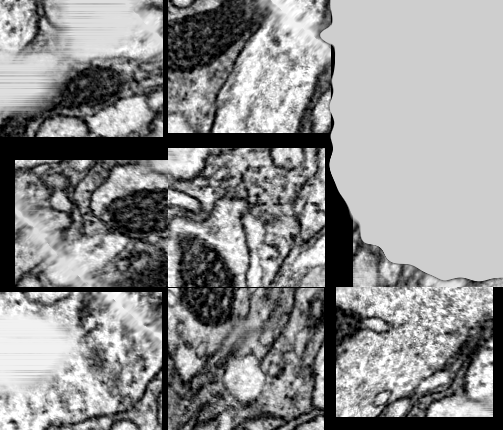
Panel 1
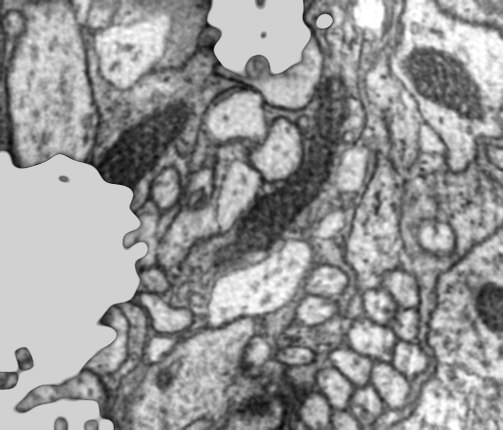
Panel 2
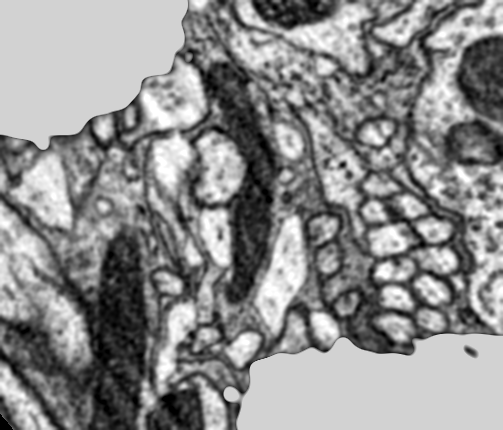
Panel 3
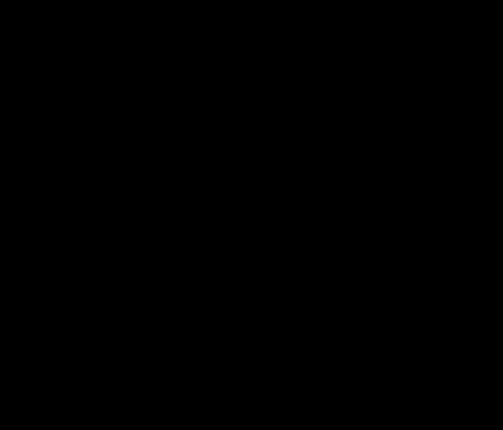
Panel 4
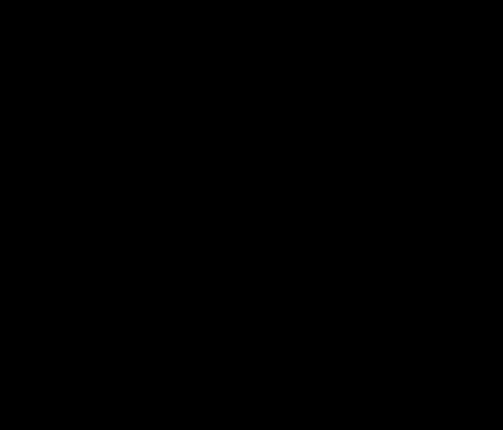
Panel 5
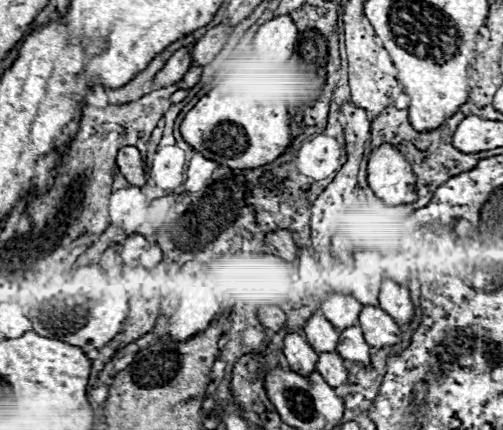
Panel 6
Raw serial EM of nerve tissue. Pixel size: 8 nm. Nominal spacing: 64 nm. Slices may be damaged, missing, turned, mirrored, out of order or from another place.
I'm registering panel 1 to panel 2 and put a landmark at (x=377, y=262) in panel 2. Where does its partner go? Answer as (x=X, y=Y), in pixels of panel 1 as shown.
(x=17, y=12)

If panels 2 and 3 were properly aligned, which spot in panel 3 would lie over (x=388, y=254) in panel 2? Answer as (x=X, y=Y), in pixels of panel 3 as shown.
(x=362, y=172)

